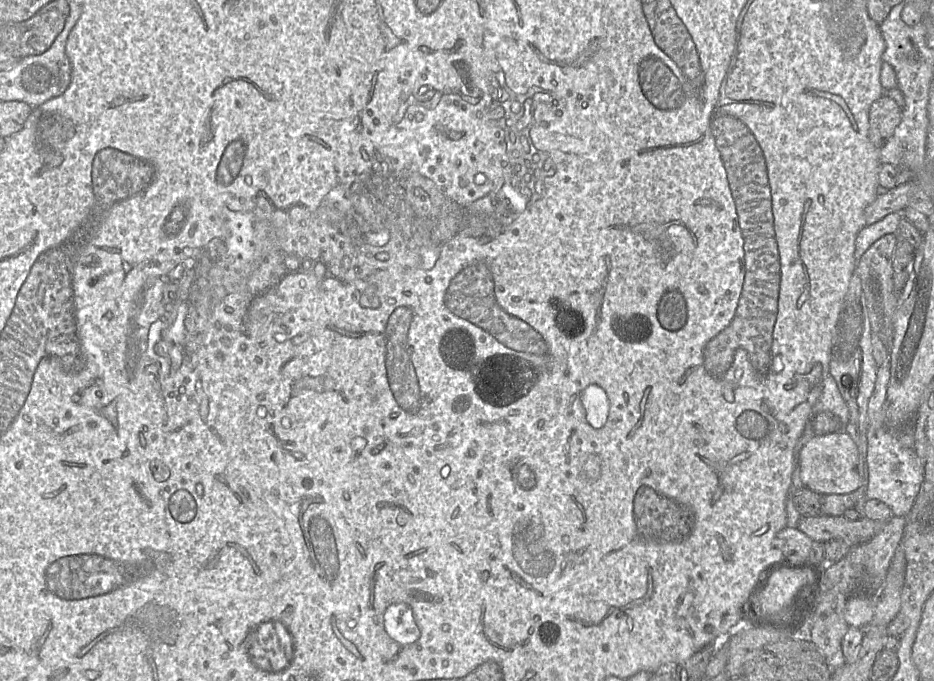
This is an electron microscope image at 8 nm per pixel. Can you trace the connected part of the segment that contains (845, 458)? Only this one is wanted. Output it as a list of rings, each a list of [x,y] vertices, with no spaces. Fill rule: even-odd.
[[[844,430],[815,435],[803,445],[797,459],[803,486],[816,493],[848,494],[861,485],[864,462],[859,460],[857,446]]]

